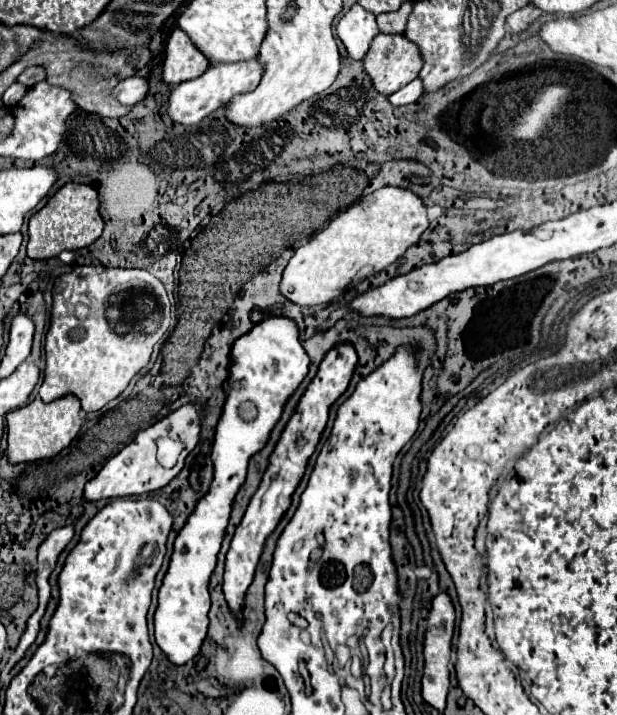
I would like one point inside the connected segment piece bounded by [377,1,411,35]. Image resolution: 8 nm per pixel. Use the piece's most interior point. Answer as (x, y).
(393, 24)

